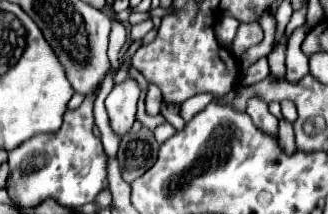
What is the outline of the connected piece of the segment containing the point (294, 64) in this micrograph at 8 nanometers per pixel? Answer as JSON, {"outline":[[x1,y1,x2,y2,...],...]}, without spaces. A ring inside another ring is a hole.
{"outline":[[305,23,305,25,297,27,291,33,291,37,289,37,289,47,287,47,287,79,293,81,293,83,299,81,303,75,309,73,309,69,307,69,307,57,301,51,301,43,307,37,309,29,311,27]]}

